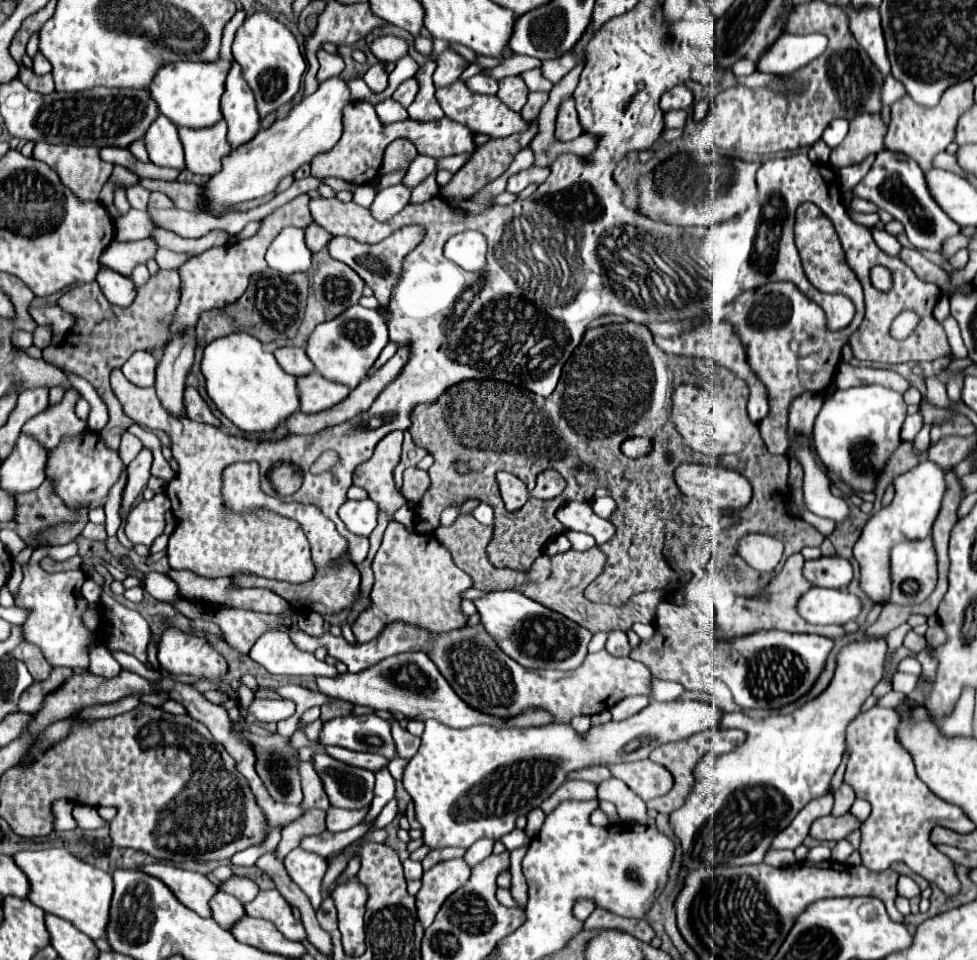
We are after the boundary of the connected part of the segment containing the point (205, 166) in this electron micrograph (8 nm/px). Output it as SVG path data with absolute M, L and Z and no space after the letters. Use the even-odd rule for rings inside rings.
M218 121L216 125L204 129L178 127L186 169L196 175L214 175L220 171L220 159L228 155L230 143L226 139L226 123Z

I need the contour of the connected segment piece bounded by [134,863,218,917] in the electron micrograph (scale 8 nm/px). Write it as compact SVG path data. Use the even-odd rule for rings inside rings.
M164 863L140 865L134 869L160 879L184 907L196 911L200 917L210 917L208 901L212 899L212 895L218 889L204 875L186 871L186 869L180 869L174 865L164 865Z

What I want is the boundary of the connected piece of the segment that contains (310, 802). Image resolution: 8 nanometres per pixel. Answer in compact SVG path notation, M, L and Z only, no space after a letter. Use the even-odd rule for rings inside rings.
M300 763L300 775L302 775L302 785L304 785L302 809L312 809L312 807L328 809L330 803L328 803L328 797L324 793L322 779L316 773L314 765L312 763Z

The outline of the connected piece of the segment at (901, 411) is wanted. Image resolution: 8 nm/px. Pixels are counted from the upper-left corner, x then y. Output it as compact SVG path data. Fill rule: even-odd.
M864 385L864 387L852 387L852 389L838 389L830 395L830 399L824 401L816 421L814 421L814 449L822 463L840 475L842 483L846 483L854 491L874 491L874 481L878 473L882 471L886 459L892 455L892 451L900 445L900 427L906 419L906 403L904 397L896 391L888 391L880 385Z

